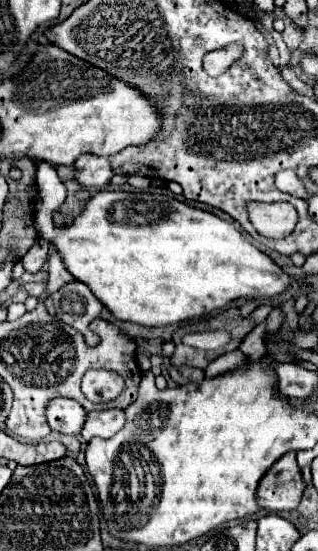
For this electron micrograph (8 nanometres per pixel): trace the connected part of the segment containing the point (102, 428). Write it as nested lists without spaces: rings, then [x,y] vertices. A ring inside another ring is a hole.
[[[123,409],[91,411],[87,415],[85,427],[83,427],[83,441],[91,441],[93,437],[111,437],[121,427],[125,427],[125,411]]]

